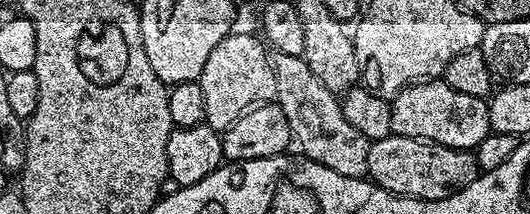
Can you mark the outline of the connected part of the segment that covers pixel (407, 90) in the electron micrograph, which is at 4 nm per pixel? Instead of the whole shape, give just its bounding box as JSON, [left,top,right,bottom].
[390,81,491,151]

